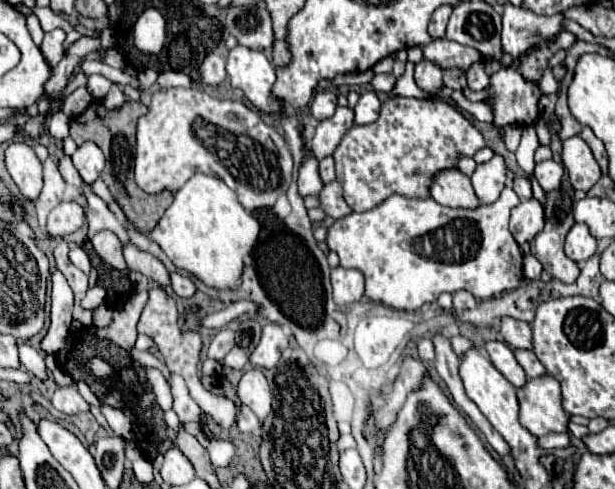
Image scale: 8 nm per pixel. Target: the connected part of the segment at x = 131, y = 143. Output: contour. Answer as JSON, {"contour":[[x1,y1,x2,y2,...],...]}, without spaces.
{"contour":[[93,101,93,105,85,113,71,119,71,137,77,141,77,145,81,145,85,141,93,141,105,153,107,165,101,173,101,179,109,187,117,205,123,209,129,225,135,225,137,231,141,231,141,233,149,233,149,229,153,229,153,225,157,225,157,221,161,219,161,213,165,213,165,209,173,203,171,193,149,195,143,189,139,189,139,185,135,183,135,177,133,177,133,159,135,159,135,145,137,145,135,143,137,119,145,111,147,111,147,107,141,101,127,101,117,111,107,111,101,101]]}

